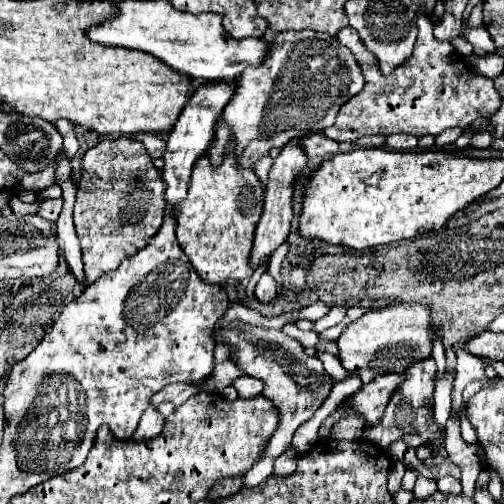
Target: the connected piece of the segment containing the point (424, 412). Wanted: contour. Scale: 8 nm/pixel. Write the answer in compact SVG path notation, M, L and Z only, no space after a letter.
M424 359L424 363L414 363L406 373L406 383L402 385L402 391L394 393L394 399L390 399L386 407L386 415L378 427L368 427L366 435L376 437L376 443L380 447L388 447L392 441L404 441L408 447L420 447L420 445L438 445L444 431L436 425L434 419L434 359Z

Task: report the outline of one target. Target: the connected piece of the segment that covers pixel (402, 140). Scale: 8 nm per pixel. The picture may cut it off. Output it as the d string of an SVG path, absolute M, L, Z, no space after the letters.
M394 133L386 137L384 147L392 149L392 151L414 151L418 145L418 139L414 135L406 135L406 133Z

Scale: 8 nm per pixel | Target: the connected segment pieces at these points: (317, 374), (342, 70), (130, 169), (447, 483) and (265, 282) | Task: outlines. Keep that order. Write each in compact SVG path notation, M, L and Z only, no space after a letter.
M278 333L278 337L274 337L272 345L258 345L256 349L232 349L230 353L232 361L244 369L250 377L262 379L264 381L264 395L276 405L280 421L278 427L274 431L274 435L268 441L268 447L262 455L262 459L258 461L258 465L254 465L246 475L244 475L244 485L246 487L256 487L258 483L262 483L262 479L268 479L272 475L272 463L278 455L282 455L286 451L286 447L292 443L292 437L296 433L296 429L306 423L316 409L322 405L322 401L328 397L334 381L332 377L324 371L322 361L318 357L306 355L304 347L288 337Z
M312 29L276 33L260 69L244 71L236 79L234 95L220 117L220 123L232 127L234 139L230 139L228 129L216 127L210 161L220 165L224 147L236 141L238 159L254 169L254 163L268 155L272 147L284 147L290 139L302 139L330 127L340 107L360 93L362 87L364 75L360 65L352 51L340 45L336 37Z
M128 137L104 139L84 153L82 173L80 173L80 183L78 183L76 203L74 203L74 225L82 245L86 285L94 283L106 271L116 269L118 263L122 263L124 259L132 257L136 251L146 247L146 243L154 237L154 233L158 233L164 221L162 191L164 191L164 183L160 171L154 167L146 147L142 147L138 139L128 139Z
M440 477L436 483L438 483L438 491L442 491L442 493L448 493L448 495L462 493L462 485L454 477Z
M264 273L256 285L256 299L260 303L272 303L276 299L276 283L268 273Z

